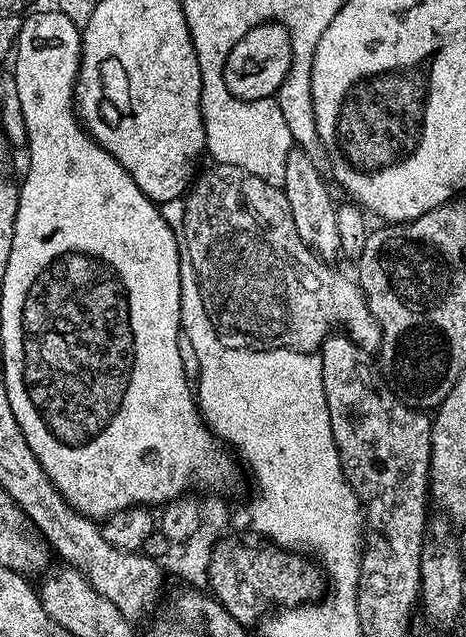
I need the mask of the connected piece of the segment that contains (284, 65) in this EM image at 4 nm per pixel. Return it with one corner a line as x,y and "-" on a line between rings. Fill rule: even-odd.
264,23
239,37
225,62
227,89
240,99
271,99
291,69
291,37
281,23

